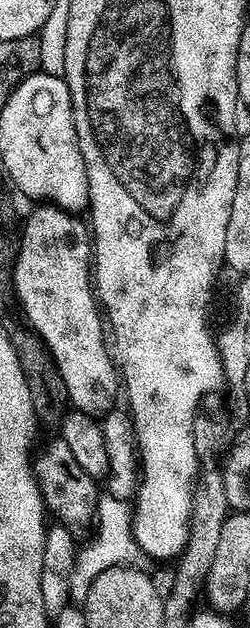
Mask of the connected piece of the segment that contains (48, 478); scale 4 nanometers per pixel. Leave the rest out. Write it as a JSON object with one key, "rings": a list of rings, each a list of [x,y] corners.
{"rings":[[[55,434],[52,440],[45,441],[37,448],[33,456],[33,471],[46,511],[56,521],[62,522],[71,530],[78,530],[77,528],[83,528],[87,523],[90,525],[96,519],[96,504],[99,502],[101,488],[95,485],[98,484],[96,477],[81,470],[77,458],[73,458],[73,450],[69,450],[69,442],[65,442],[62,435]]]}

